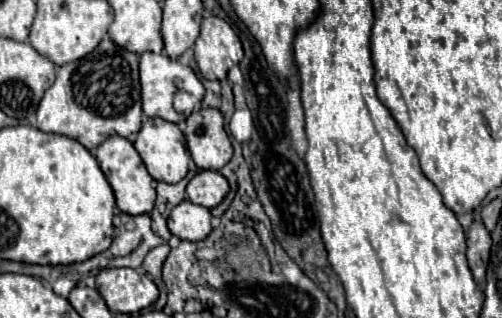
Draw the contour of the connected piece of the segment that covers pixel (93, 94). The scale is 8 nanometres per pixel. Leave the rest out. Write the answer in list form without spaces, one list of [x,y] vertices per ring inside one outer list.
[[[104,36],[92,54],[58,68],[56,80],[46,90],[36,116],[38,116],[38,130],[68,136],[72,140],[78,140],[88,150],[100,146],[110,136],[122,136],[134,142],[142,124],[140,122],[142,102],[140,102],[140,82],[138,82],[138,56],[128,50],[122,50],[120,46],[110,42],[108,36]]]

